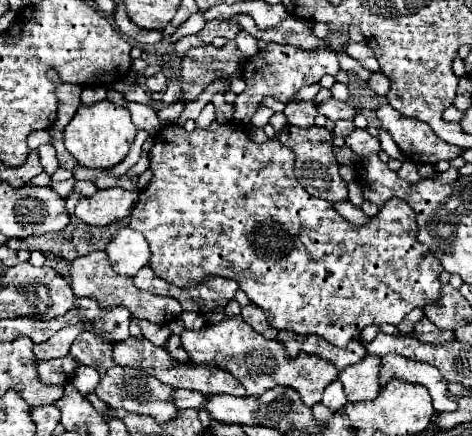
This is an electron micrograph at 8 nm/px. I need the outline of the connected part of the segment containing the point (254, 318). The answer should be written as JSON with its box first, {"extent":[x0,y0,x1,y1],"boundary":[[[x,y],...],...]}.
{"extent":[241,305,279,339],"boundary":[[[245,305],[245,307],[241,309],[241,317],[243,317],[255,331],[259,331],[259,335],[263,335],[263,337],[267,337],[267,339],[277,339],[279,331],[275,331],[275,329],[267,323],[263,311],[259,311],[255,305]]]}

